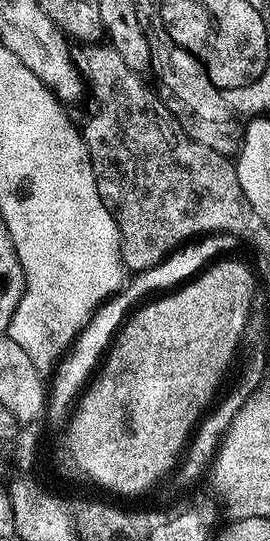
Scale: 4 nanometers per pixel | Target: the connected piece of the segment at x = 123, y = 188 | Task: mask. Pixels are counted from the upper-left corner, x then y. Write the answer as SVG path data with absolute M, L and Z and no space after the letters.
M89 42L82 48L85 49L78 56L76 53L75 67L83 77L84 83L89 83L89 92L93 95L94 102L97 103L97 109L94 110L93 117L86 122L85 128L83 127L83 141L85 149L89 151L89 162L93 167L93 174L97 189L101 195L101 201L109 207L109 211L113 213L113 220L117 224L119 238L121 239L121 262L126 269L133 274L147 271L148 268L155 267L170 253L181 248L186 242L203 237L206 234L221 232L244 233L245 219L250 219L251 212L245 203L243 186L239 186L234 161L228 155L211 150L211 146L203 146L199 142L192 140L181 128L181 123L173 117L171 110L167 110L167 106L161 101L160 95L150 85L149 89L141 81L144 80L142 73L131 70L131 66L127 66L127 62L123 62L123 58L119 58L119 54L108 43Z

